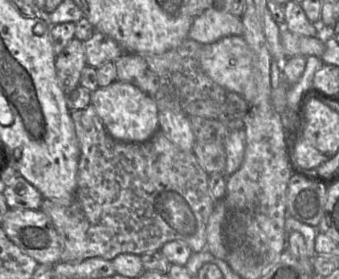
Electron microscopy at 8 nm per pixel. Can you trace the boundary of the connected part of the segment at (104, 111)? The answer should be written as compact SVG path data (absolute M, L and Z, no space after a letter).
M119 80L91 92L90 104L94 107L105 129L113 138L124 142L144 142L159 130L158 107L142 90Z

